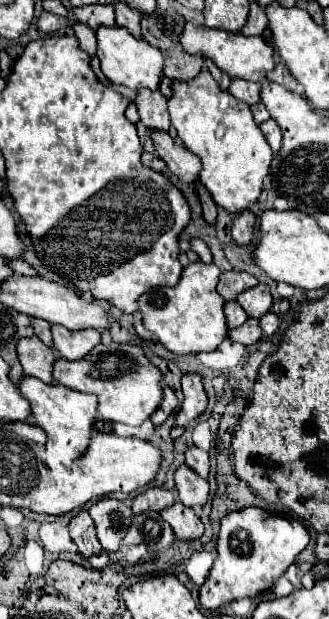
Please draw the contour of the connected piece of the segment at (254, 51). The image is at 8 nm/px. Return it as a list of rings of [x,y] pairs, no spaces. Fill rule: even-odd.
[[[184,18],[182,34],[178,34],[178,40],[182,48],[192,56],[210,58],[220,70],[224,70],[232,80],[242,78],[250,82],[262,82],[266,78],[266,72],[274,68],[274,48],[266,44],[260,36],[244,36],[240,32],[226,32],[226,30],[214,30],[206,28],[202,24],[196,24],[192,20]]]

